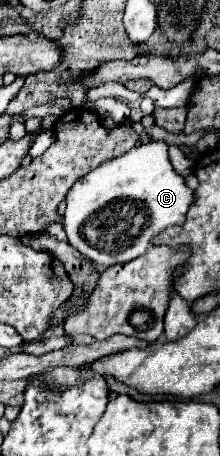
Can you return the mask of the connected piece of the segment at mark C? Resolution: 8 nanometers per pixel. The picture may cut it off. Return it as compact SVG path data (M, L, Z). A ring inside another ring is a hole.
M151 140L147 144L137 144L129 152L113 160L105 160L105 164L89 170L85 176L81 176L81 180L73 184L73 188L69 188L65 202L67 208L63 216L63 228L67 232L69 244L87 256L99 270L105 270L113 264L123 264L145 254L153 246L153 238L165 228L181 226L189 206L195 202L195 192L187 188L185 178L173 170L167 144L163 140ZM117 200L129 202L129 214L123 220L131 220L133 226L115 242L107 242L103 240L105 228L111 228L117 222L93 222L101 220L93 214Z

